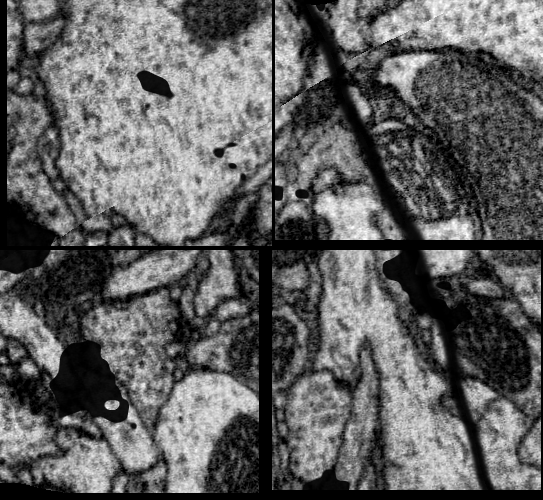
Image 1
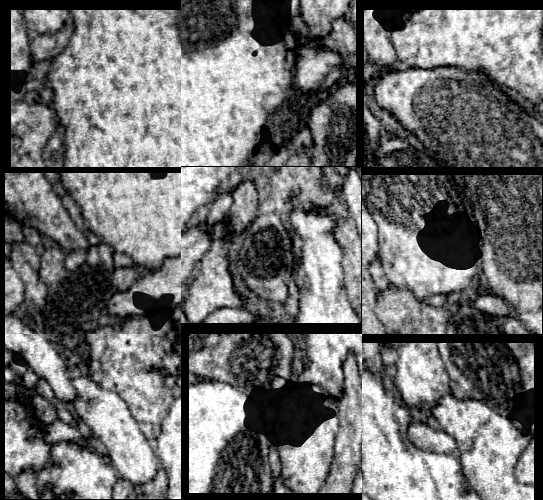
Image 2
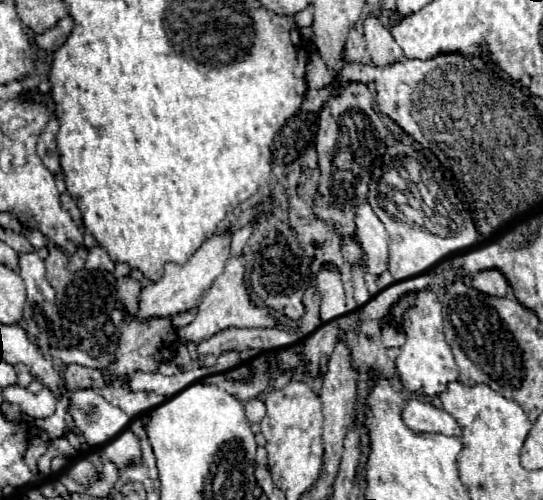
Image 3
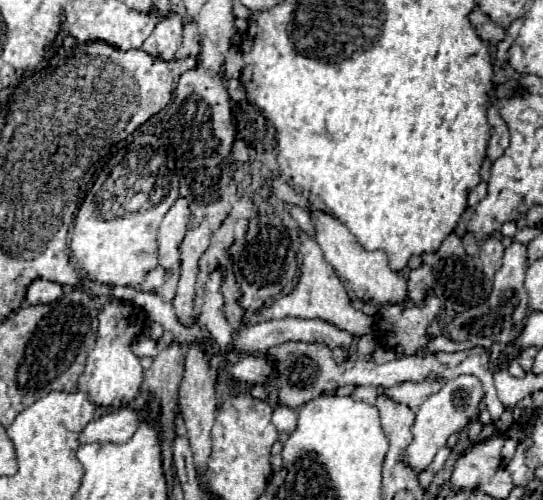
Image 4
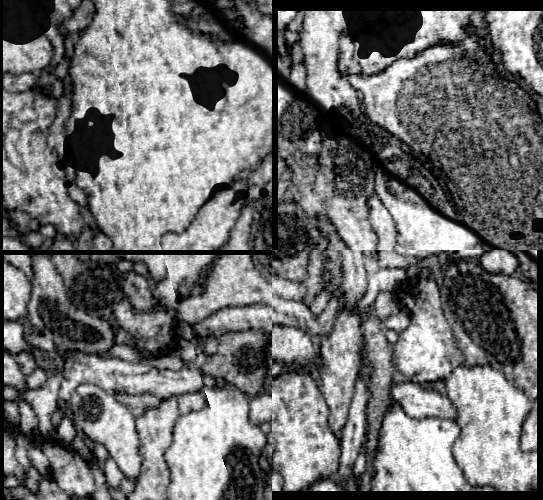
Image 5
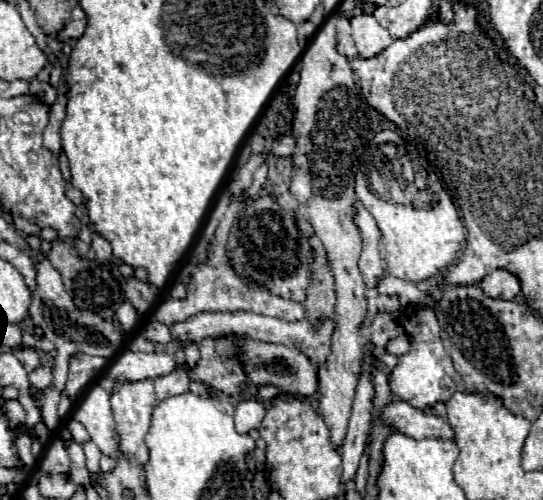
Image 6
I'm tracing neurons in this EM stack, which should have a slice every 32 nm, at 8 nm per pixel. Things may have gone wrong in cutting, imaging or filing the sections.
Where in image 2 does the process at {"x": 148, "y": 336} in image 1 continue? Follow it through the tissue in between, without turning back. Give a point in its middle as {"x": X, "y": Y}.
{"x": 126, "y": 357}

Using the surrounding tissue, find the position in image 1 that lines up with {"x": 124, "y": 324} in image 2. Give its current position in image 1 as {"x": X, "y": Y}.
{"x": 125, "y": 302}

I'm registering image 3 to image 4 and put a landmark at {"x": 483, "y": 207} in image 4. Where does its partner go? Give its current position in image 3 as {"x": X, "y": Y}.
{"x": 64, "y": 216}

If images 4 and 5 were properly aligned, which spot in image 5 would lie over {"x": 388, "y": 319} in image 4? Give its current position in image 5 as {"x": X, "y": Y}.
{"x": 167, "y": 326}

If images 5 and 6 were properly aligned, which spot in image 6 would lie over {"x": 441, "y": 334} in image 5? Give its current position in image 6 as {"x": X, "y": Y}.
{"x": 440, "y": 358}

